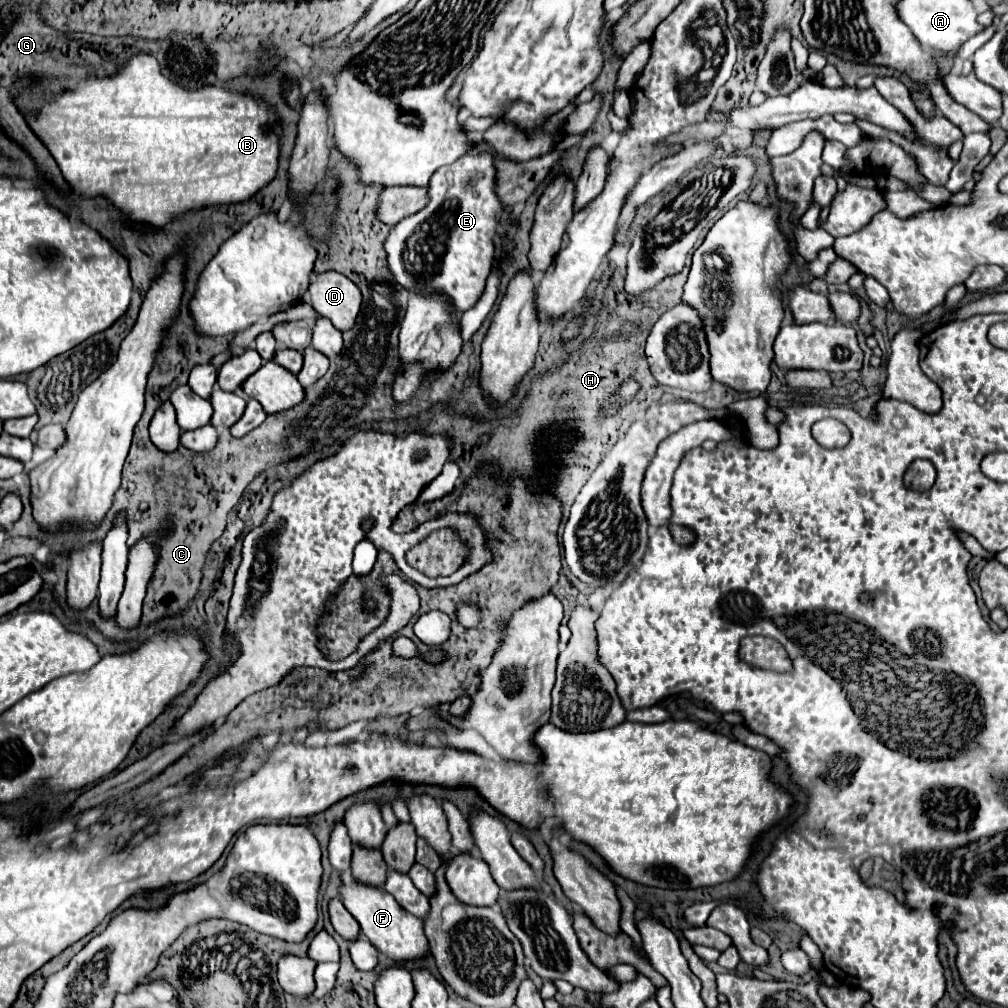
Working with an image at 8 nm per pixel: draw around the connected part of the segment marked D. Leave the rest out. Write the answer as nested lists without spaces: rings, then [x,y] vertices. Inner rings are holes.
[[[322,272],[308,292],[312,308],[316,308],[320,316],[328,318],[340,332],[356,326],[356,318],[362,310],[362,294],[344,274]]]

